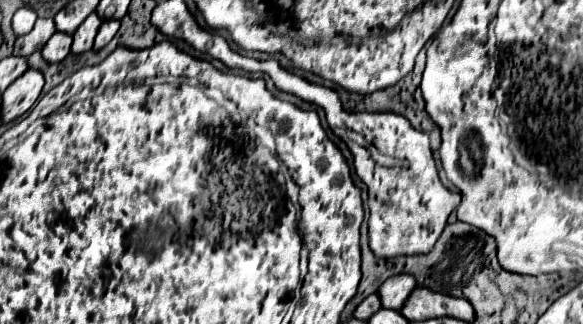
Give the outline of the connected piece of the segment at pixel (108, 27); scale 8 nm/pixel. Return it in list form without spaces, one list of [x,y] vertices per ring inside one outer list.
[[[104,20],[102,26],[100,26],[100,30],[98,30],[98,34],[96,34],[94,50],[104,48],[114,38],[114,34],[118,32],[118,28],[120,28],[120,22],[118,20]]]

